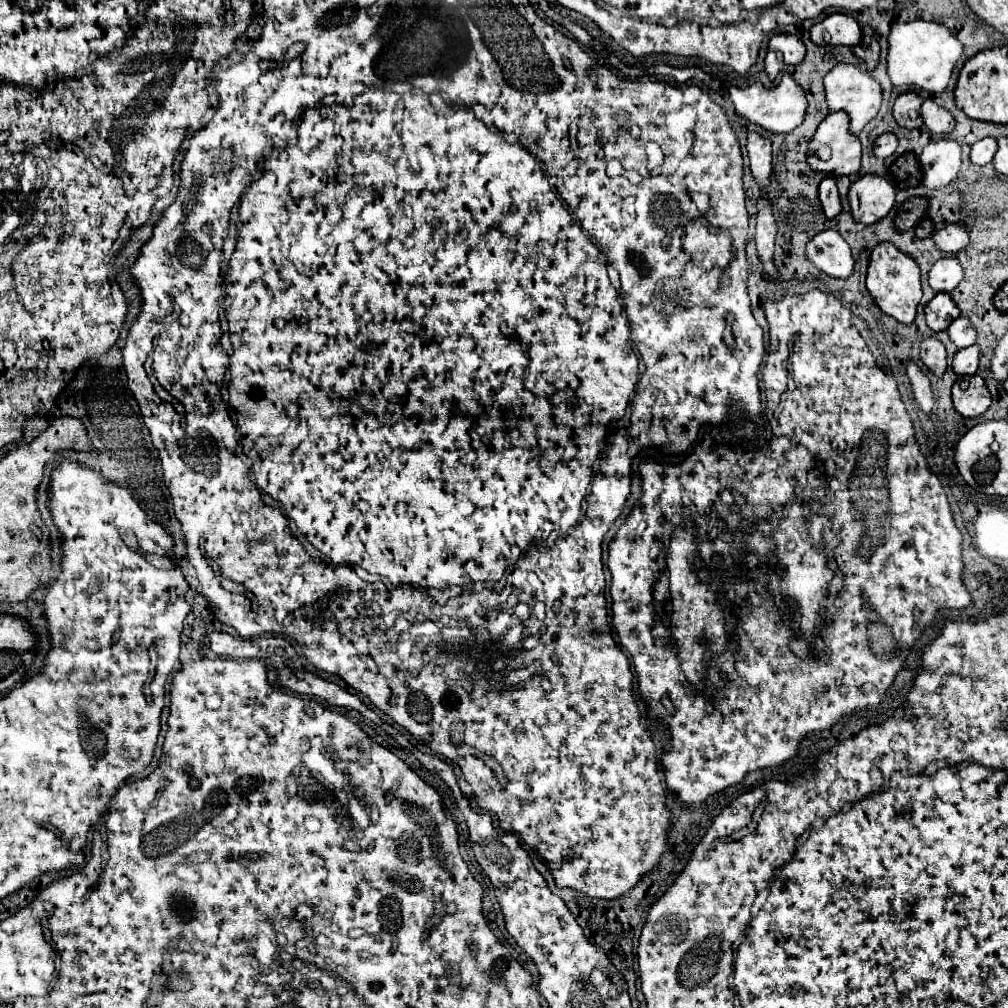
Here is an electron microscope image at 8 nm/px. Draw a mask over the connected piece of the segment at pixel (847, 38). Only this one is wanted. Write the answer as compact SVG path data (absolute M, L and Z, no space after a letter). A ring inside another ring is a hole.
M833 13L827 19L815 23L811 27L811 41L821 45L823 41L823 33L831 35L831 43L833 45L857 45L861 39L861 25L857 19L853 19L851 15L845 13Z

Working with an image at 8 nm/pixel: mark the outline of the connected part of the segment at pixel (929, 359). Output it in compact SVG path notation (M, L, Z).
M927 337L921 343L921 361L937 375L943 377L947 369L947 351L937 337Z

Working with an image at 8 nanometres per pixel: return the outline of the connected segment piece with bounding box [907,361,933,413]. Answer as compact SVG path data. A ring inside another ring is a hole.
M909 361L909 363L907 363L907 375L909 375L909 379L911 379L915 399L919 401L921 409L923 409L925 413L929 413L929 411L933 409L933 391L931 391L931 381L929 381L929 377L925 375L923 367L919 367L915 361Z

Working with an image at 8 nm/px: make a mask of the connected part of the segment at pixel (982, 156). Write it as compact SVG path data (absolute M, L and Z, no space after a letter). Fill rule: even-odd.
M985 137L977 145L971 147L971 163L975 165L987 165L993 161L993 155L997 153L997 139Z

